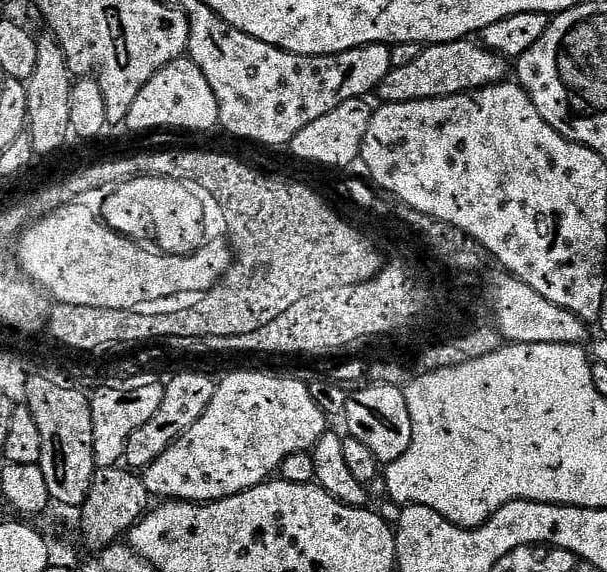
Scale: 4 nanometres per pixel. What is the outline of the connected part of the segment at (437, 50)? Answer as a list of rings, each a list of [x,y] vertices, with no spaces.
[[[475,40],[462,42],[436,42],[420,49],[417,60],[404,66],[392,66],[381,80],[377,97],[380,103],[420,102],[426,98],[448,98],[493,86],[504,81],[508,63],[500,55],[488,50]]]

